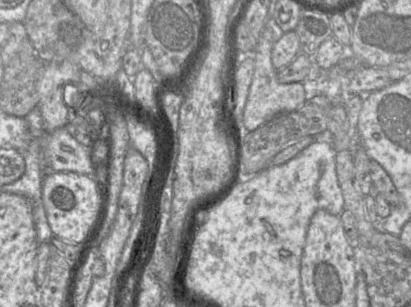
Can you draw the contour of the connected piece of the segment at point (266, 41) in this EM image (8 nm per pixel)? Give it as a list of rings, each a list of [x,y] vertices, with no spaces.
[[[267,18],[259,42],[254,50],[254,74],[243,114],[243,125],[248,132],[261,127],[279,114],[295,111],[306,101],[303,83],[280,83],[277,70],[271,61],[273,46],[284,33],[273,18]]]

